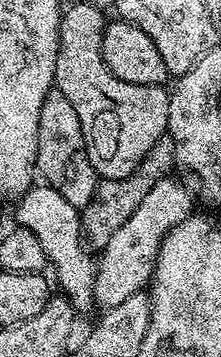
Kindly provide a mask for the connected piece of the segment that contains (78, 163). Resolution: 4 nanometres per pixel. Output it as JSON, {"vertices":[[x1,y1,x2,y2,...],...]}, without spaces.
{"vertices":[[56,89,50,91,43,101,43,109,39,115,39,133,37,134,37,166,48,186,55,188,59,197,71,206,84,209,92,201,97,192,99,176,91,165,89,154,85,148,83,125,79,125,79,113,71,106,71,101,63,97]]}

